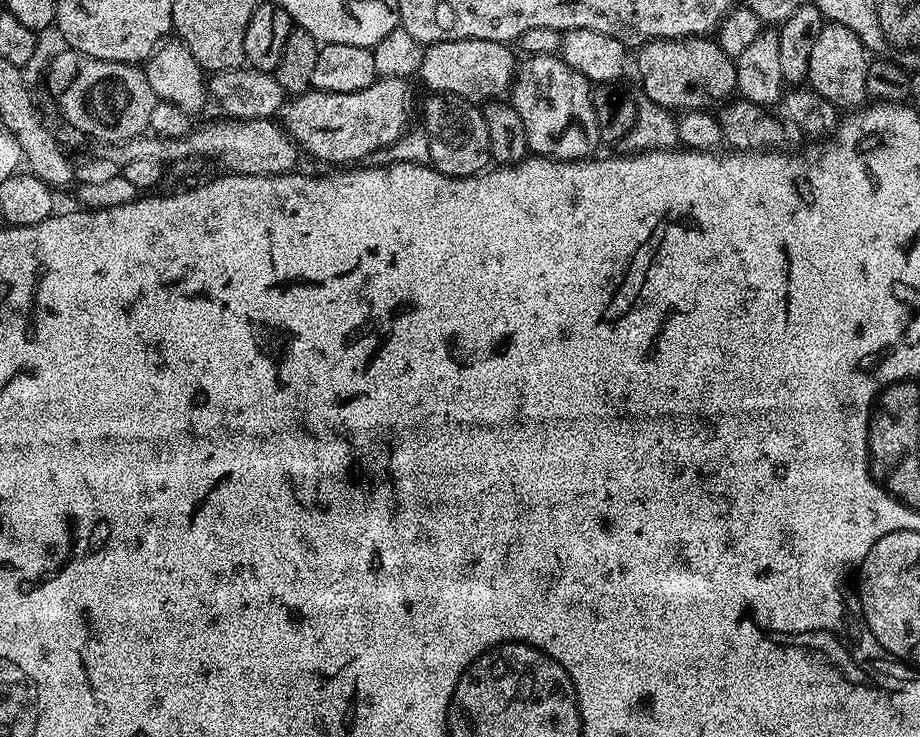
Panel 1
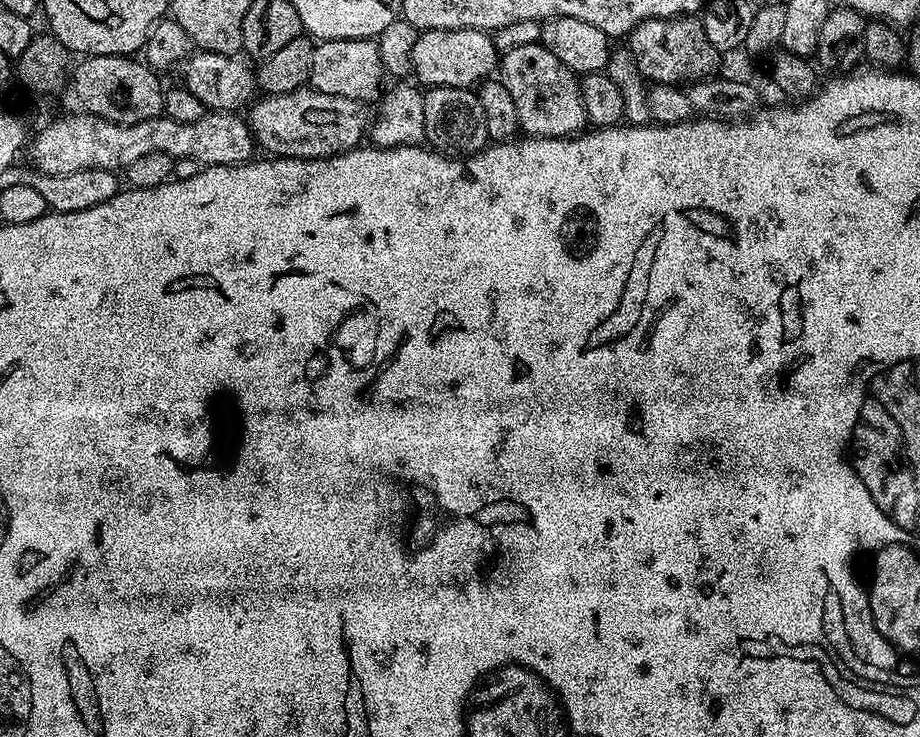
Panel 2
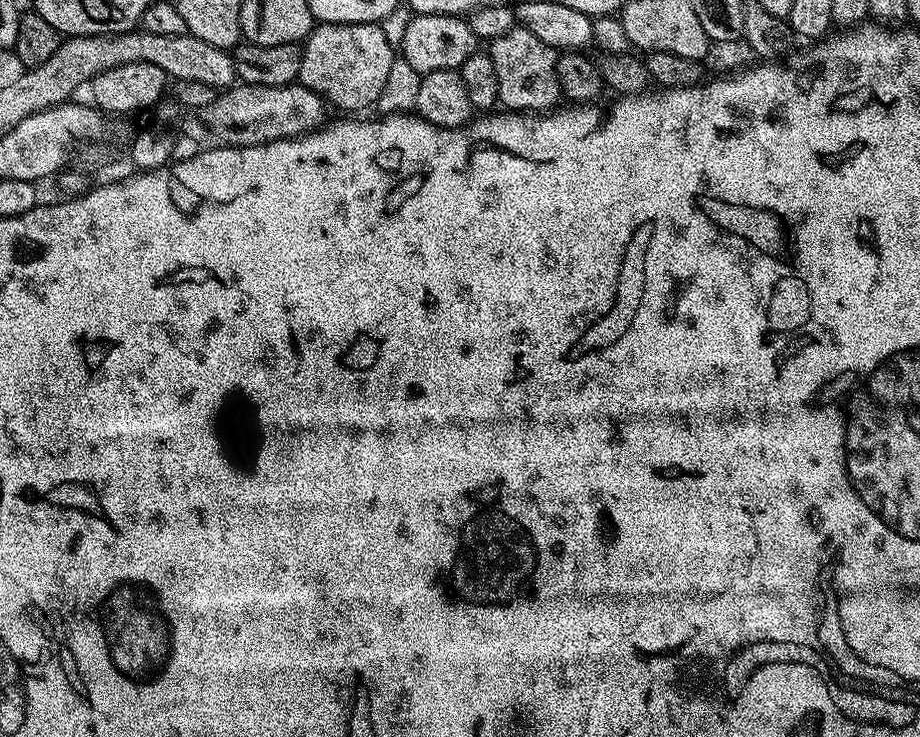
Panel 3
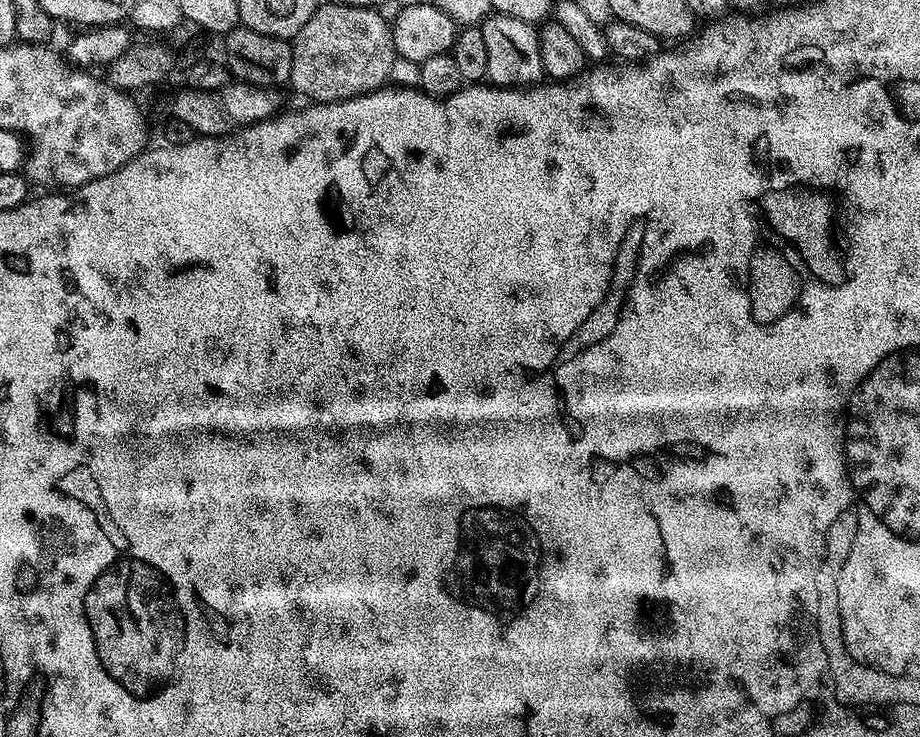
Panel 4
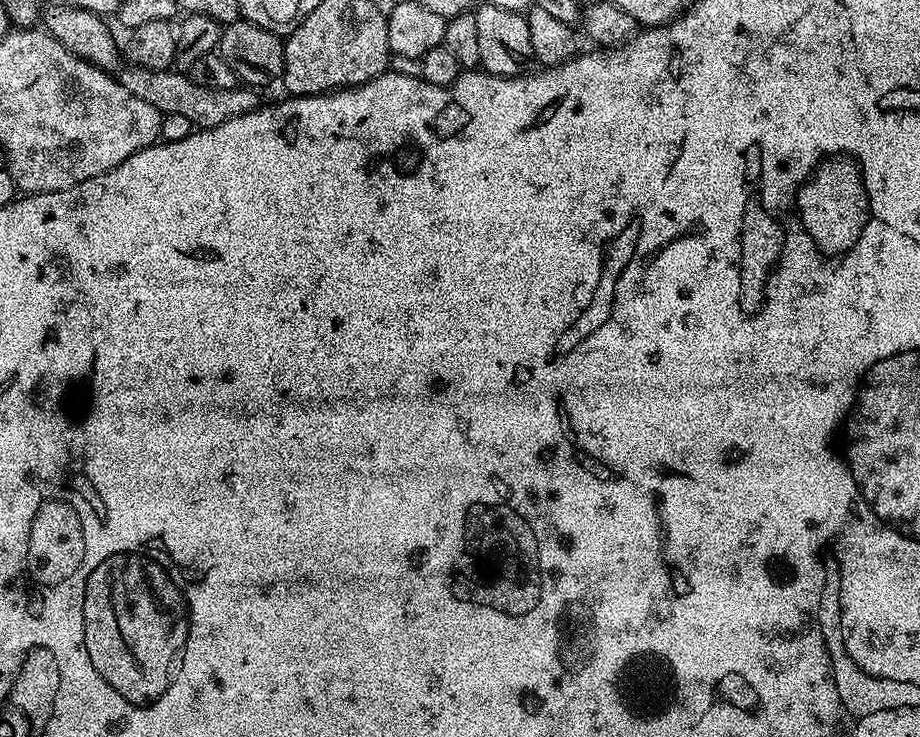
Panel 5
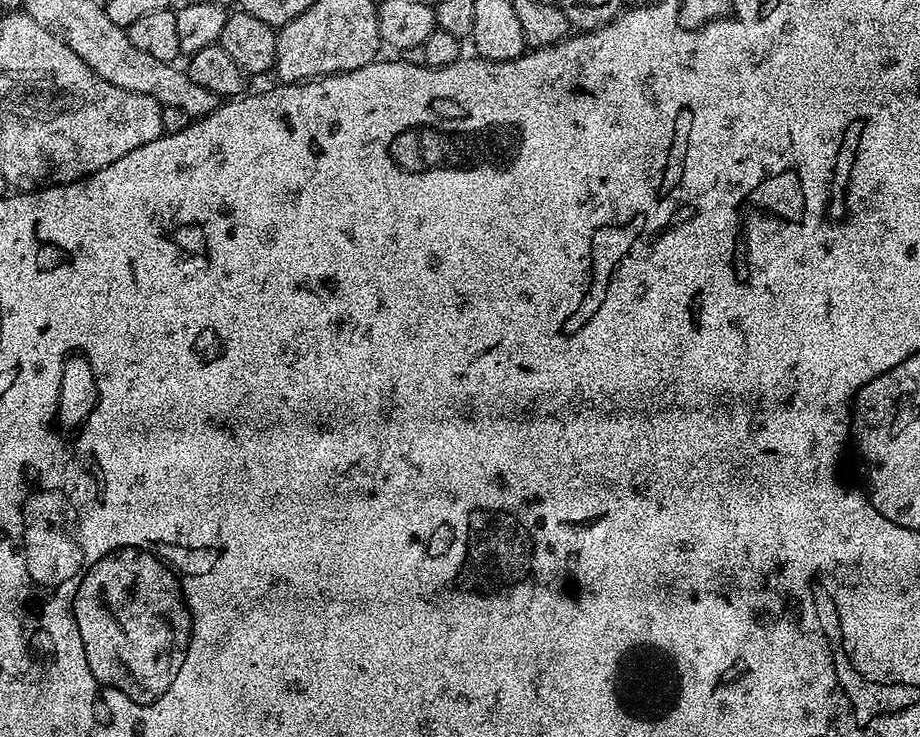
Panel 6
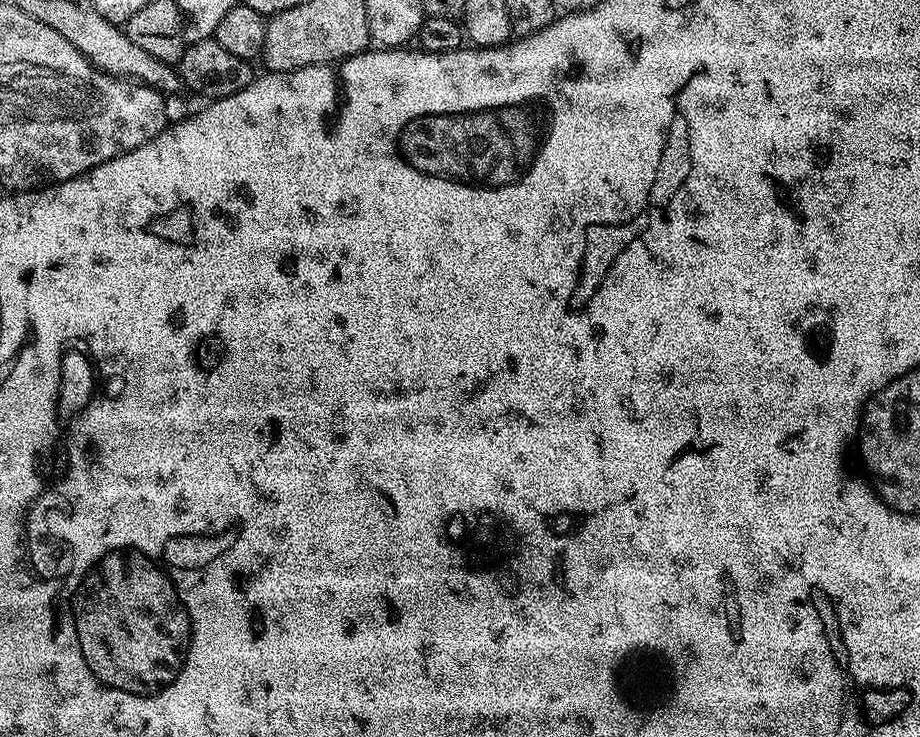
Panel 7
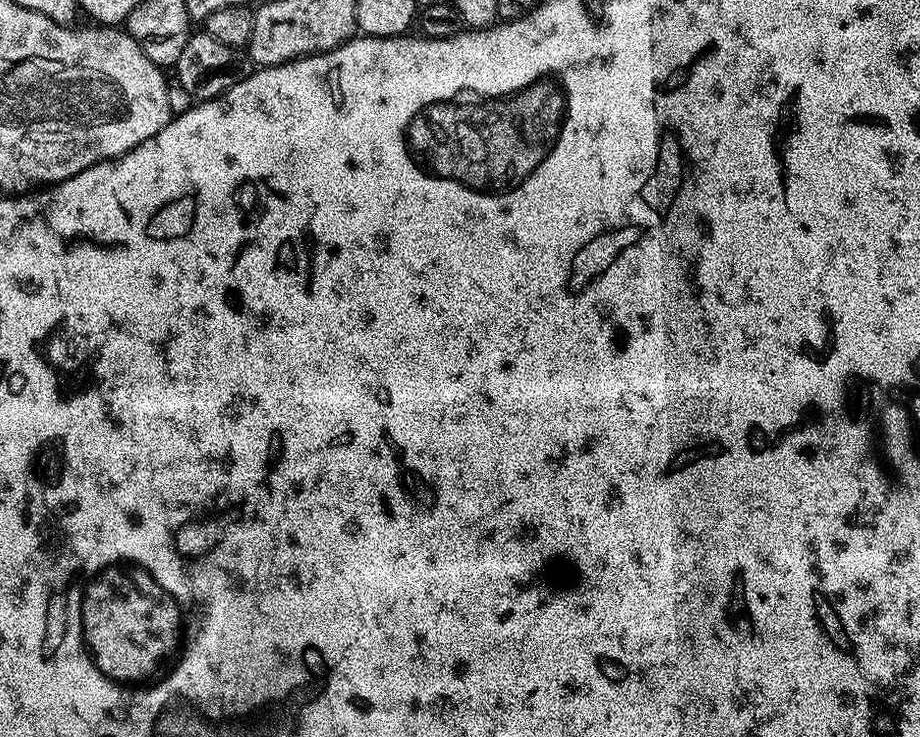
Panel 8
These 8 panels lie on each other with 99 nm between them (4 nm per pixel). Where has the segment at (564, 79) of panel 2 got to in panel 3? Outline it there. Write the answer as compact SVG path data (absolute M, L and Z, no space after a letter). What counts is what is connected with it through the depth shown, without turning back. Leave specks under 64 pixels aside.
M517 26L490 41L486 51L494 62L494 71L498 74L500 104L505 109L543 114L553 111L561 103L562 93L556 65L558 52L557 49L546 46L542 38L534 38L530 30Z

